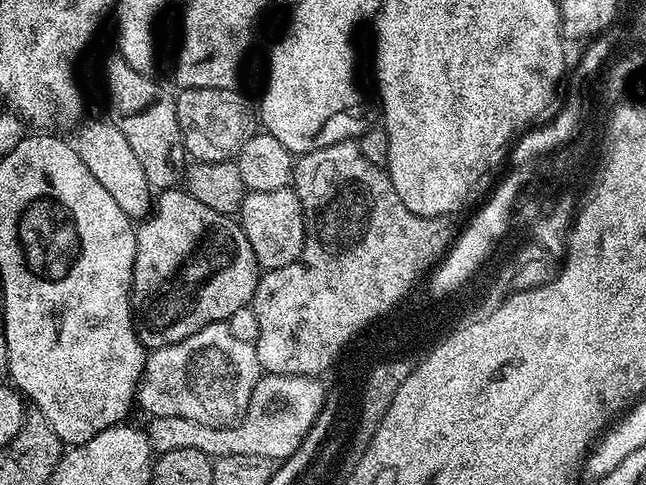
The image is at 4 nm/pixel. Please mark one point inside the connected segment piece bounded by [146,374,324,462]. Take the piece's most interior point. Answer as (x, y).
(282, 409)

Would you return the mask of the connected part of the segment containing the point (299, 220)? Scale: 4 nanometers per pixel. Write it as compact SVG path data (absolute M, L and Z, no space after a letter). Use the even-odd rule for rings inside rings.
M291 187L257 192L245 191L238 219L246 234L246 242L250 242L250 250L254 250L254 258L261 269L290 266L290 262L294 262L298 254L302 254L304 211L298 194L292 191Z

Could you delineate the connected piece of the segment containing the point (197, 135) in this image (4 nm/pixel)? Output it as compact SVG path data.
M185 88L175 97L184 151L193 161L235 161L244 143L254 135L253 105L251 108L247 98L238 93L236 88Z

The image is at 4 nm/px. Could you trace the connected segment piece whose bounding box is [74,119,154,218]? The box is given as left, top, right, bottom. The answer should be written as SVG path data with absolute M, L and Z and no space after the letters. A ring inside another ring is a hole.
M103 119L100 120L86 125L77 134L76 140L74 139L75 150L82 158L82 162L86 162L86 170L90 170L90 174L94 174L94 178L102 182L105 190L110 190L119 208L127 216L143 218L149 215L154 207L154 189L148 183L146 170L142 170L142 162L138 162L134 150L130 150L130 142L122 138L122 130L118 130Z

